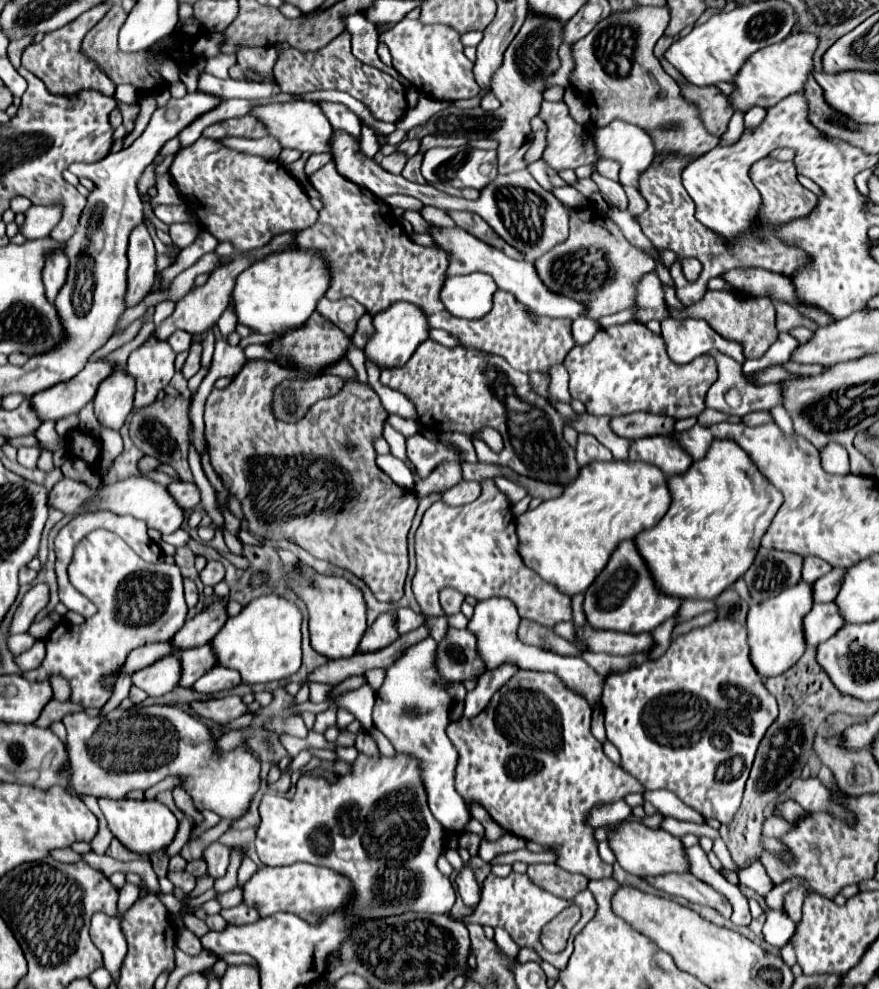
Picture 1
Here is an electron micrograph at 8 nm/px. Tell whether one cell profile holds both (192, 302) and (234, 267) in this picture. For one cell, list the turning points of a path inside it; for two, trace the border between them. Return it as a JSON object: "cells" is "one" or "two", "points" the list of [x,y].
{"cells":"one","points":[[214,287]]}

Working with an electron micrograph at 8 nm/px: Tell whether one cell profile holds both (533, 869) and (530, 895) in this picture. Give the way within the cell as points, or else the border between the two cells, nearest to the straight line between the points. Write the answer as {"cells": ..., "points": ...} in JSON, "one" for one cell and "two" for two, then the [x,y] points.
{"cells":"two","points":[[527,873],[529,879],[532,879],[535,885],[538,885],[541,889],[550,892],[550,894],[553,894],[554,896],[567,900],[571,903]]}

